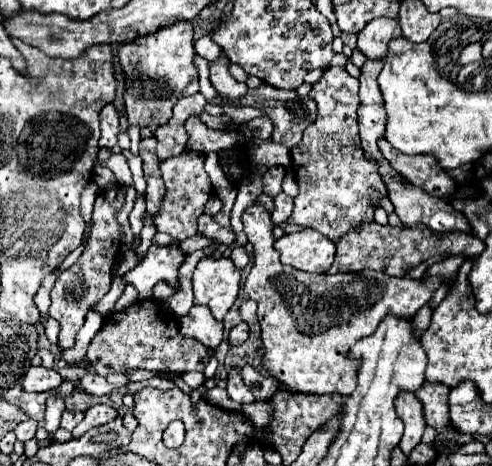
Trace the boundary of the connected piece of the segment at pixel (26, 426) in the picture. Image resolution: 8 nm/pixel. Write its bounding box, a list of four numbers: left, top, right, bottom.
[14,420,38,442]

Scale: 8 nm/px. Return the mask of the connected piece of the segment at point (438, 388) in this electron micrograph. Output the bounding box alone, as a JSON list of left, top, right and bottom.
[414,382,470,444]

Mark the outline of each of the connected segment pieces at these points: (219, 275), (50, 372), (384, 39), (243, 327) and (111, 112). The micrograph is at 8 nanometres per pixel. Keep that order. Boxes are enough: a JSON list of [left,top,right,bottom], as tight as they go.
[[192,258,240,322],[22,368,62,392],[358,18,400,58],[230,322,250,344],[100,104,120,148]]

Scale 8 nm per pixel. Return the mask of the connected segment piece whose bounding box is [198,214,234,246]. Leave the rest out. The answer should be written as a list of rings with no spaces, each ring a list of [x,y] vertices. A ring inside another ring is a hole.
[[[202,216],[198,220],[198,228],[200,228],[200,234],[204,234],[206,238],[218,242],[218,244],[224,244],[224,246],[230,246],[234,242],[234,232],[232,230],[226,230],[222,226],[218,226],[212,216]]]

